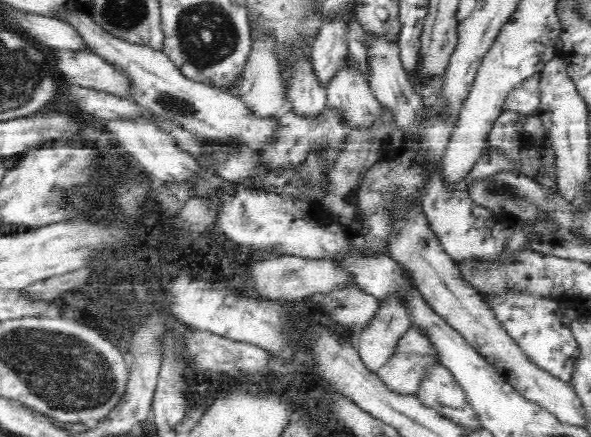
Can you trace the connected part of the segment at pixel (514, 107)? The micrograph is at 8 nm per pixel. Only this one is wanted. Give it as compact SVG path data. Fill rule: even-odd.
M541 71L532 73L530 77L522 79L520 83L516 83L504 103L502 103L502 112L518 112L522 116L538 117L541 111Z

